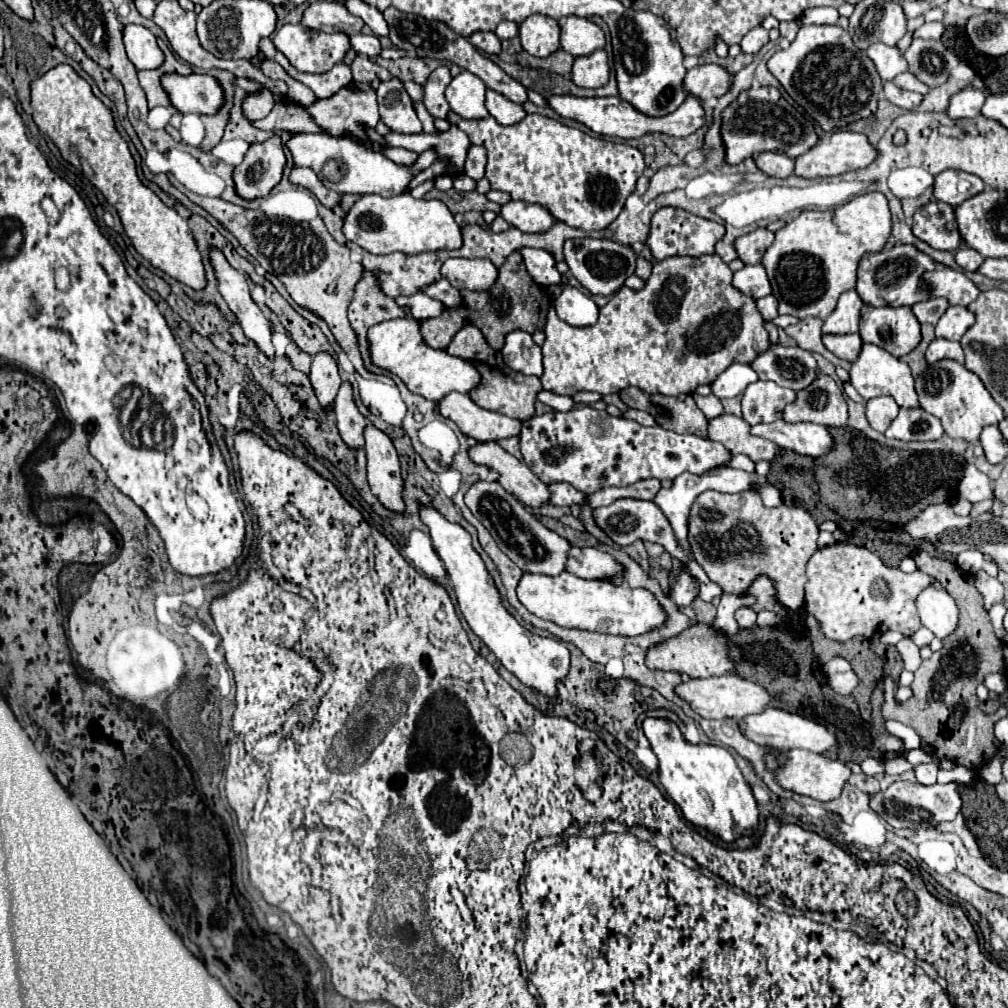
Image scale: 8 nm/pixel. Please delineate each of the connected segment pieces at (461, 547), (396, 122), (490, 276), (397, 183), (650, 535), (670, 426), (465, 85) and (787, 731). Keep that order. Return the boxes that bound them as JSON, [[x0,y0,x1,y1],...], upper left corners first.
[[418,504,570,696],[376,78,422,134],[442,258,498,292],[288,134,436,196],[594,498,724,602],[620,388,708,438],[446,70,488,118],[744,708,838,754]]

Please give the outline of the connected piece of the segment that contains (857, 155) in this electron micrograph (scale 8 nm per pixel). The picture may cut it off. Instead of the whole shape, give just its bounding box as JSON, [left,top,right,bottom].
[794,132,878,178]

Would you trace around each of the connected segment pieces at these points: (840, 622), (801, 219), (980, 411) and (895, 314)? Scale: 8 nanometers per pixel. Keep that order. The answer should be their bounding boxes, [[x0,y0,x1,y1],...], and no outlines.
[[805,544,944,642],[762,192,892,320],[916,360,1004,444],[860,306,922,358]]

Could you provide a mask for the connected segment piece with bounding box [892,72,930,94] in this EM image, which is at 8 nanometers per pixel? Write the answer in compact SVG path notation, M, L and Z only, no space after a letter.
M904 72L904 74L898 74L894 80L892 80L898 88L902 90L912 90L912 92L920 92L920 94L928 94L928 86L924 86L912 72Z

